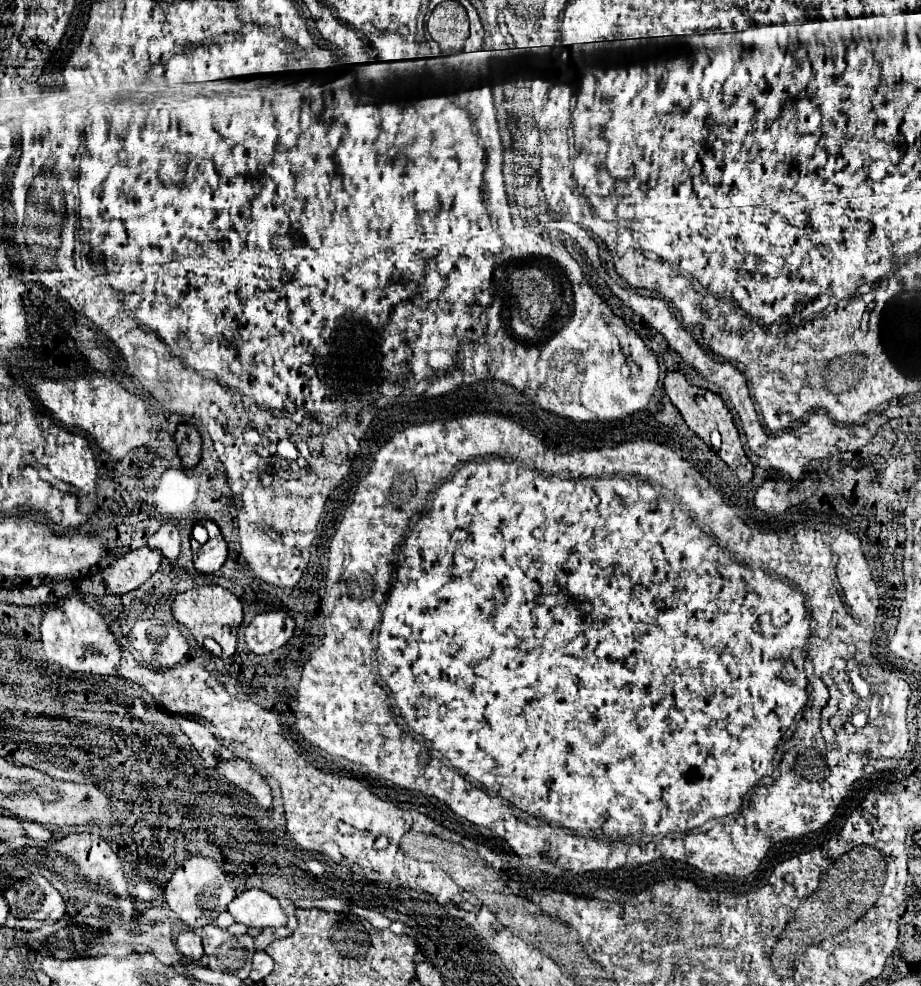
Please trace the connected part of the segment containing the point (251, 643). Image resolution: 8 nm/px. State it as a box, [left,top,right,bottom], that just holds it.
[246,612,294,654]

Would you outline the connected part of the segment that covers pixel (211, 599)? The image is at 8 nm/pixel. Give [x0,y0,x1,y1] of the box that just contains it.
[172,584,242,658]

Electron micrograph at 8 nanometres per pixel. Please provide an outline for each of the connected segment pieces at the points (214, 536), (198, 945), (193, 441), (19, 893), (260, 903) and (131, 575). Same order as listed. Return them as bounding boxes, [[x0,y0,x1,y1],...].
[[192,520,228,574],[176,930,204,962],[176,422,202,468],[4,874,66,922],[228,888,288,928],[104,546,162,596]]

